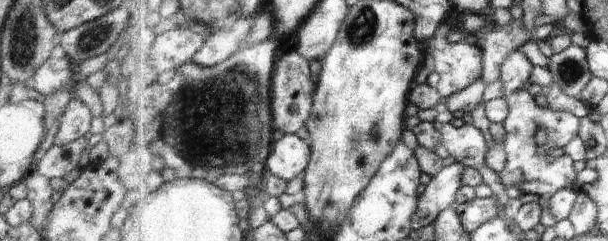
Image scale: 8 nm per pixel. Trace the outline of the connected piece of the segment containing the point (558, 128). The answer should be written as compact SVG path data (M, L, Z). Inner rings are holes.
M526 89L506 96L506 100L511 112L505 123L508 130L505 148L509 162L506 171L500 175L503 183L540 197L568 189L578 178L578 172L574 168L574 158L564 152L557 159L553 159L552 150L566 148L566 144L570 144L574 138L581 137L582 119L564 110L554 110L552 106L540 106L536 98ZM539 130L547 131L547 141L543 145L536 144L534 138Z

